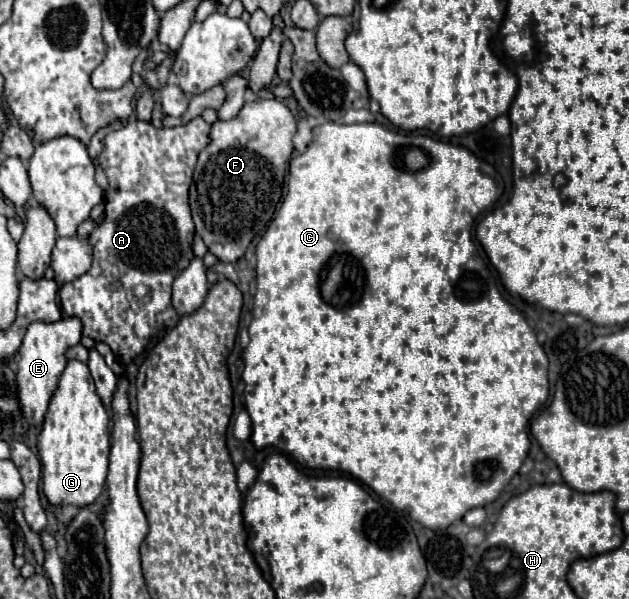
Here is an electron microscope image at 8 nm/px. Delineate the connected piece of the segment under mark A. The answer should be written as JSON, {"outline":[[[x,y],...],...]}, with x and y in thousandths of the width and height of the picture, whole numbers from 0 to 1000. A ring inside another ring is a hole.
{"outline":[[[321,194],[280,214],[245,214],[229,200],[203,200],[194,214],[172,220],[165,234],[165,250],[156,260],[156,270],[172,297],[172,317],[165,321],[165,371],[146,384],[140,401],[146,411],[146,447],[124,467],[102,474],[95,484],[95,504],[108,528],[124,528],[130,534],[130,558],[149,571],[169,571],[194,608],[207,608],[232,584],[242,564],[273,541],[273,471],[308,431],[308,371],[302,361],[300,312],[307,304],[315,257],[331,240],[334,210]],[[216,477],[235,481],[235,508],[232,501],[226,504],[216,497]]]}

